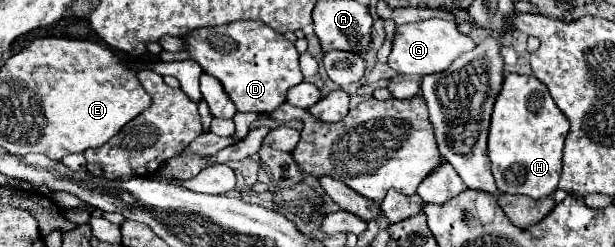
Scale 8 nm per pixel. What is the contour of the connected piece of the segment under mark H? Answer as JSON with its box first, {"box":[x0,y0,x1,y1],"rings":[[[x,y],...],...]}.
{"box":[488,74,568,200],"rings":[[[508,74],[494,104],[488,136],[488,156],[498,192],[522,194],[534,200],[552,196],[562,174],[562,148],[568,126],[568,118],[538,78]]]}

